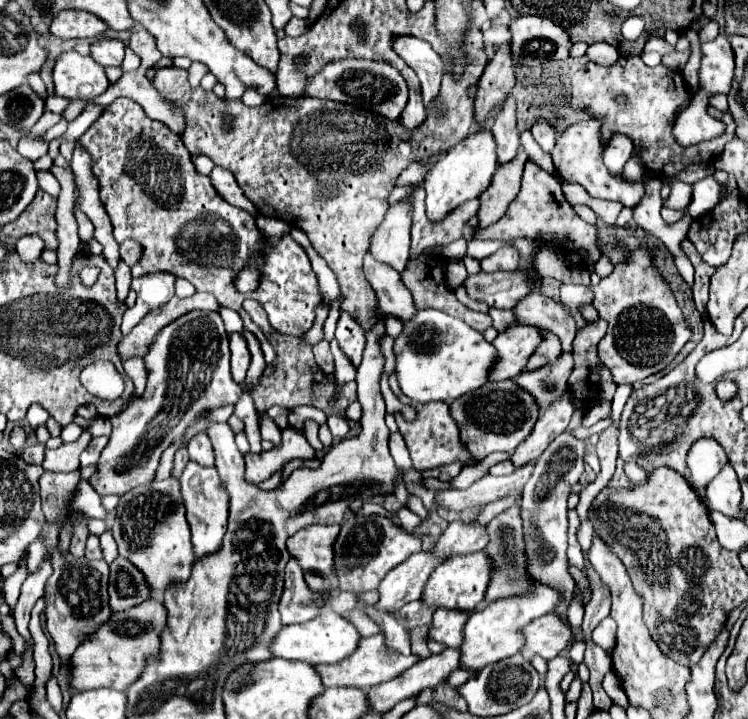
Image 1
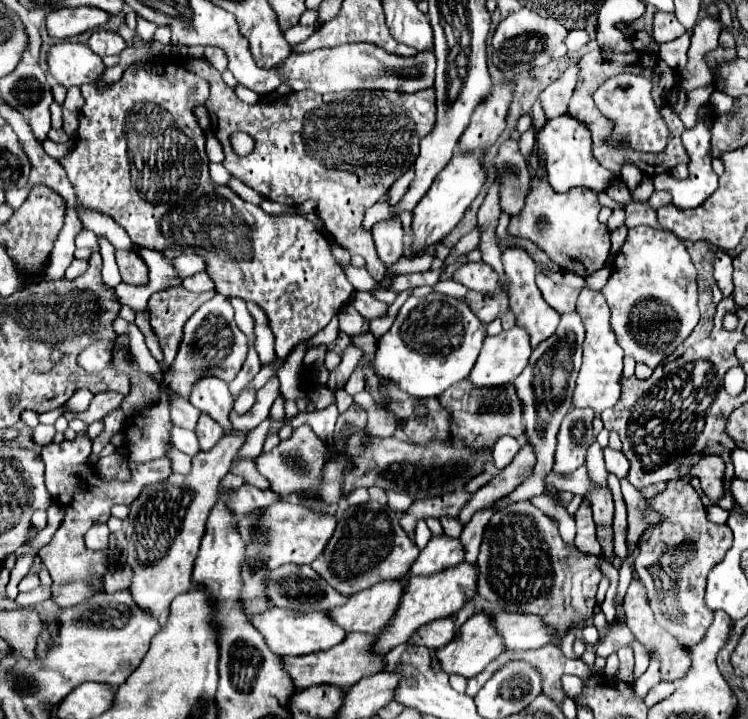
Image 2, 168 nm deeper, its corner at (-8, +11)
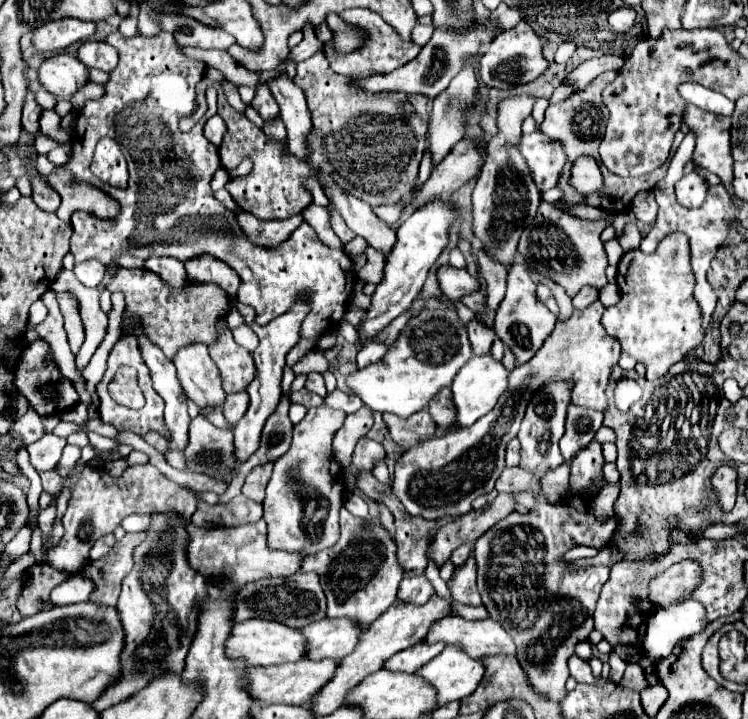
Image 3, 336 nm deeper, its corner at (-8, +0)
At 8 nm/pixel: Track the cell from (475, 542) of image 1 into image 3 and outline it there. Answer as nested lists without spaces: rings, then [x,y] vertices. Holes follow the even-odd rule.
[[[417,576],[417,578],[403,578],[399,592],[397,592],[397,600],[403,604],[415,604],[421,606],[429,600],[429,596],[433,596],[433,586],[425,576]]]

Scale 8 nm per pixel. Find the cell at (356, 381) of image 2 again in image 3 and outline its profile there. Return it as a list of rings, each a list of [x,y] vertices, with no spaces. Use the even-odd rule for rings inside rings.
[[[383,342],[363,346],[363,348],[359,350],[359,354],[357,354],[357,364],[359,364],[359,368],[361,368],[361,364],[379,362],[379,360],[385,356],[385,352],[387,352],[387,346],[385,346]]]

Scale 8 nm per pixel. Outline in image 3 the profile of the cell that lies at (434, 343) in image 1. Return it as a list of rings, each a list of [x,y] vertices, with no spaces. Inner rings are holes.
[[[423,310],[419,316],[409,320],[407,328],[399,334],[397,342],[389,346],[389,352],[377,364],[355,370],[347,376],[347,386],[355,396],[363,400],[373,412],[389,412],[407,418],[423,410],[431,396],[439,388],[451,386],[455,372],[471,358],[471,344],[467,328],[459,322],[457,312]]]

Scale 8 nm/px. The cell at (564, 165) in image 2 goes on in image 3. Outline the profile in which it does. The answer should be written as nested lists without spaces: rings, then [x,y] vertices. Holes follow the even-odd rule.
[[[535,130],[533,134],[521,134],[519,152],[525,158],[537,188],[539,190],[555,188],[559,172],[565,164],[565,156],[559,144],[547,140],[539,130]]]

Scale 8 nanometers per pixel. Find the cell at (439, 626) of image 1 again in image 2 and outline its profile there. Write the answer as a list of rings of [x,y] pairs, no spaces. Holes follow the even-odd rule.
[[[443,617],[443,619],[435,619],[429,621],[425,625],[421,625],[409,639],[409,643],[415,645],[425,645],[425,647],[433,647],[439,649],[441,645],[447,645],[453,639],[453,629],[455,629],[455,619],[453,617]]]

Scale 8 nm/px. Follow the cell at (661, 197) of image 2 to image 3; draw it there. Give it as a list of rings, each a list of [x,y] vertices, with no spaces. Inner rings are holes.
[[[645,190],[645,192],[639,192],[633,202],[631,202],[631,210],[635,212],[637,220],[643,222],[643,224],[653,224],[655,218],[657,218],[657,202],[655,202],[655,196],[651,190]]]

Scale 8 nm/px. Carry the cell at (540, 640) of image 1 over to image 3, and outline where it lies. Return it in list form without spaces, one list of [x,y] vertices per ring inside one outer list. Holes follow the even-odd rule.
[[[445,616],[431,624],[425,642],[459,644],[471,658],[493,654],[515,654],[515,644],[503,626],[491,618],[463,620],[459,616]]]

